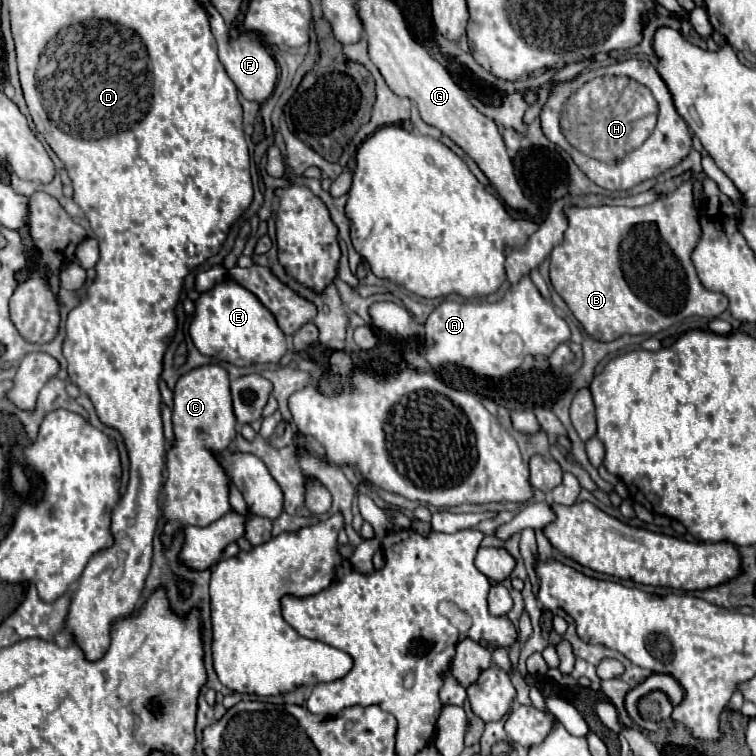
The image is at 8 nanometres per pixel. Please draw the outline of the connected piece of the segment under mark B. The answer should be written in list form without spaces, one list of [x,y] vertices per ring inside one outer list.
[[[683,182],[671,196],[647,206],[593,206],[569,208],[569,228],[559,246],[551,252],[551,284],[567,302],[585,332],[595,340],[611,342],[623,334],[655,334],[683,318],[703,316],[717,318],[727,310],[727,296],[707,290],[693,266],[691,254],[699,244],[701,226],[695,210],[691,182]]]

